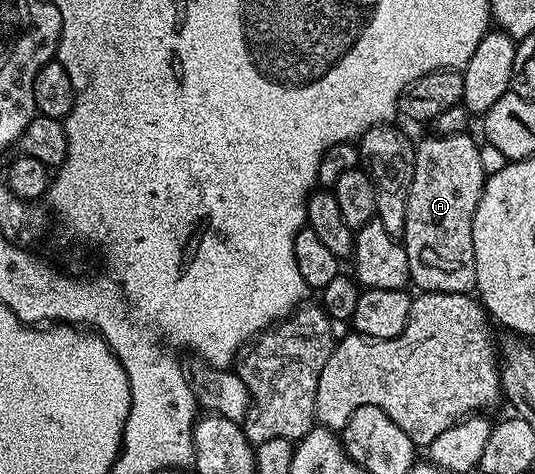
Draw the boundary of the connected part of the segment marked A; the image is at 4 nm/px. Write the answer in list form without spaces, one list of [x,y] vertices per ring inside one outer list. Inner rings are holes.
[[[430,133],[430,138],[425,138],[415,146],[415,157],[413,159],[413,179],[411,188],[407,196],[407,220],[405,221],[405,232],[403,235],[403,245],[407,252],[409,261],[409,277],[412,285],[421,292],[447,292],[448,294],[469,294],[476,287],[477,277],[475,276],[475,248],[473,247],[473,217],[475,208],[479,204],[479,196],[485,187],[487,175],[483,172],[483,163],[479,160],[481,146],[475,139],[469,138],[468,133],[463,134],[439,134]]]

